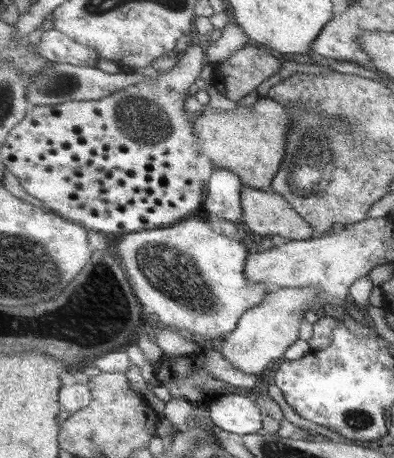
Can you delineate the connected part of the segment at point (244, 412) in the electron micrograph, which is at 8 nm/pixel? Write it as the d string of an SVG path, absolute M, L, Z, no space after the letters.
M249 392L216 396L209 409L211 420L223 430L244 436L264 428L264 412Z

